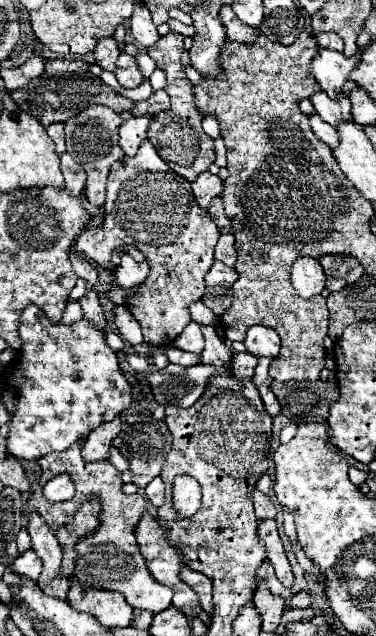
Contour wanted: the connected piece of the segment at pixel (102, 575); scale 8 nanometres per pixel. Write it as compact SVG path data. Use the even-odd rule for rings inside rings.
M74 444L72 448L68 448L64 452L46 454L38 462L42 466L42 478L40 478L36 490L26 500L26 518L30 518L30 514L36 512L50 526L50 530L58 532L62 526L68 526L70 522L74 522L74 514L76 514L78 506L84 506L86 502L90 502L94 498L100 502L98 530L78 538L74 578L82 586L120 592L132 608L150 610L154 614L166 610L172 604L172 590L168 586L162 586L150 574L146 560L142 558L138 542L136 542L136 526L138 526L144 510L150 508L150 502L142 494L124 494L122 492L122 486L124 486L122 472L110 460L100 460L100 462L90 462L90 464L84 462L80 456L80 444ZM64 472L74 478L76 496L66 502L46 500L42 494L44 484L50 478L64 474Z

